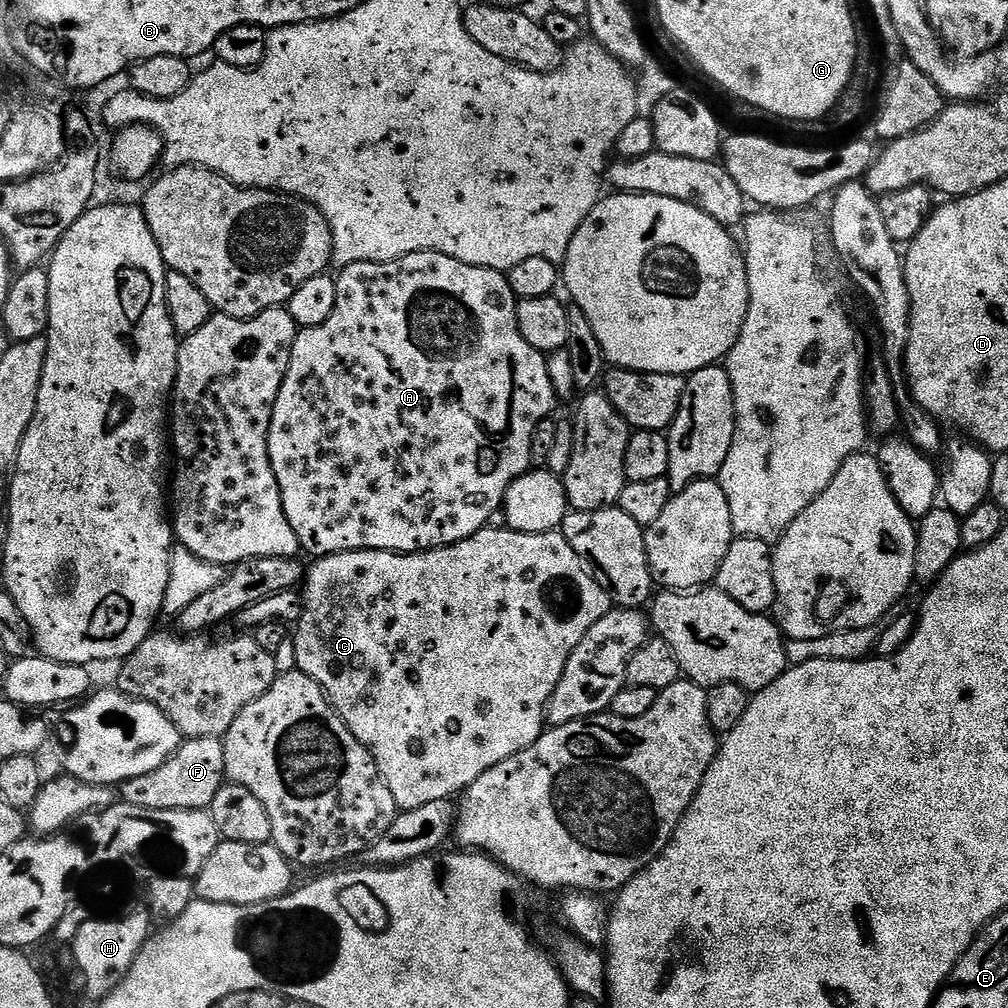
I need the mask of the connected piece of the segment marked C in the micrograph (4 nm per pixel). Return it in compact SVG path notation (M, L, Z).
M489 526L483 528L474 534L470 534L470 538L466 538L462 542L454 542L445 548L431 548L429 552L335 552L333 556L322 556L313 559L311 561L312 568L310 564L302 581L304 609L294 625L297 654L296 667L299 671L305 672L310 678L314 678L314 682L320 684L320 687L324 689L324 693L328 695L328 700L332 703L333 708L344 720L344 725L350 730L350 734L354 734L354 738L358 738L358 742L362 742L362 746L372 755L380 771L380 777L386 782L386 786L390 786L390 794L394 794L394 802L400 812L418 810L418 806L427 806L430 802L452 800L459 797L475 780L482 778L482 774L486 774L486 770L498 766L498 762L506 762L506 758L510 758L530 747L546 731L548 703L566 670L566 662L570 658L570 654L578 646L578 642L582 642L582 638L586 638L586 630L590 630L590 626L594 626L594 622L598 622L614 607L607 590L592 577L587 564L576 553L574 546L570 546L570 542L564 537L563 531L526 534L525 532L514 532L507 526L499 527Z

